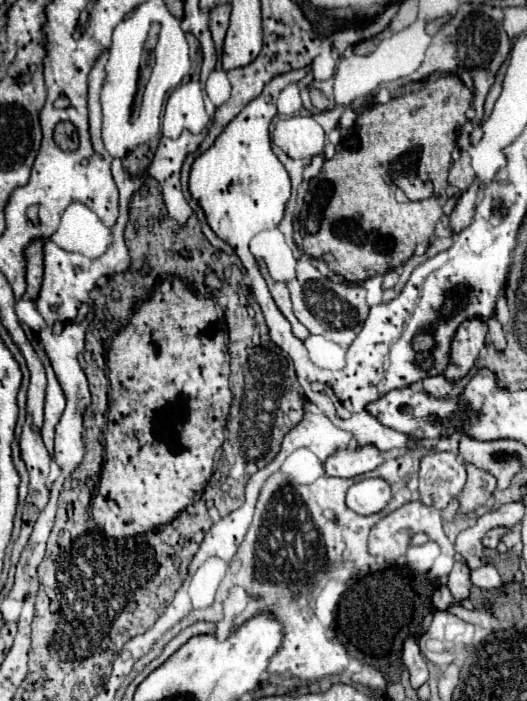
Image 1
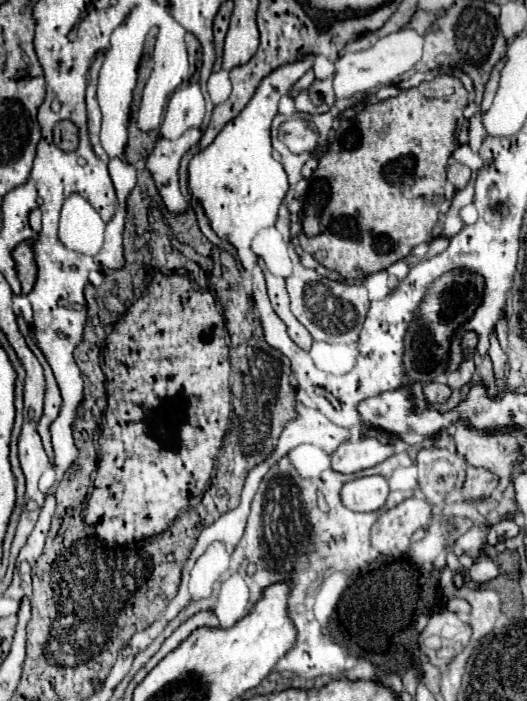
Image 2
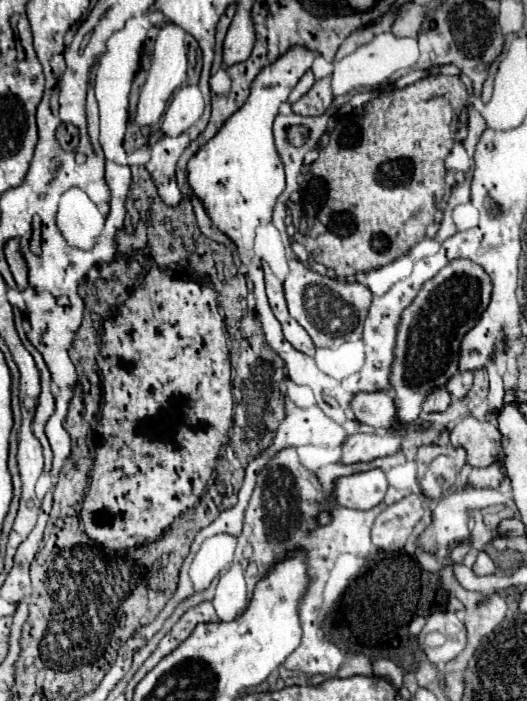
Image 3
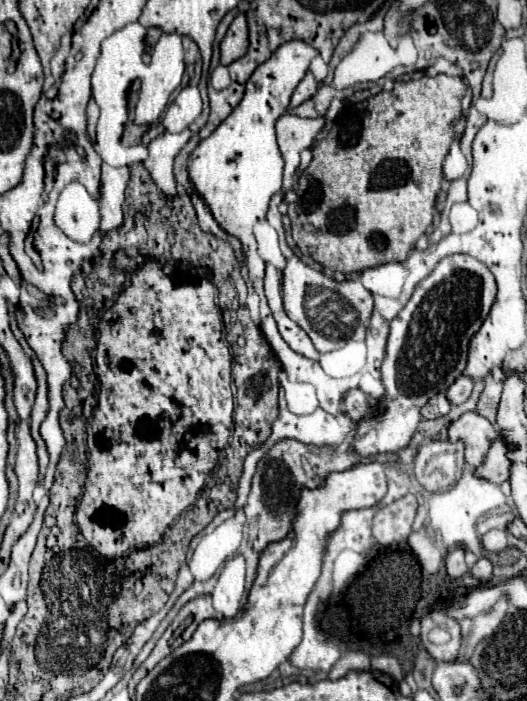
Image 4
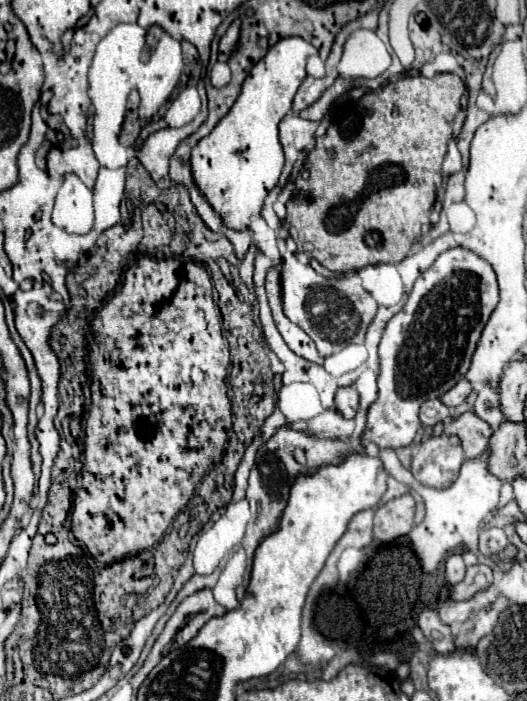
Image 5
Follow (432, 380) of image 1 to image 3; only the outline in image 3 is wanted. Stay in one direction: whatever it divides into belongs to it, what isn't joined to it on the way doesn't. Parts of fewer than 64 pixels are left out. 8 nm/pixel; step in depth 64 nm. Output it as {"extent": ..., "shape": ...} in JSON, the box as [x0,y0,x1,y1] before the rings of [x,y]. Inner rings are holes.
{"extent":[422,388,450,414],"shape":[[[434,388],[434,390],[426,396],[422,410],[428,412],[428,414],[430,414],[430,412],[444,412],[444,410],[448,408],[448,404],[450,404],[450,392],[448,392],[446,388]]]}

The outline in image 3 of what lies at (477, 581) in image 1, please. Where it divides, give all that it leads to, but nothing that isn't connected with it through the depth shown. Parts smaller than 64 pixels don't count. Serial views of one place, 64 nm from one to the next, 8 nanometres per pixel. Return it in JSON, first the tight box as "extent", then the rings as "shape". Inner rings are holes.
{"extent":[472,552,496,576],"shape":[[[480,552],[478,554],[478,558],[476,558],[474,566],[472,566],[472,570],[476,576],[490,576],[490,574],[494,574],[496,564],[490,560],[490,556],[488,558],[486,556],[488,556],[486,552]]]}

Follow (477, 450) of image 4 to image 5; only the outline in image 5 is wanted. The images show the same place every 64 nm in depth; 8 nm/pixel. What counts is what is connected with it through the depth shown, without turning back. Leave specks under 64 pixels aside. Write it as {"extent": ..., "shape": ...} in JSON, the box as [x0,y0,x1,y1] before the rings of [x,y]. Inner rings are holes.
{"extent":[444,412,492,458],"shape":[[[464,412],[462,416],[450,420],[444,426],[444,434],[458,436],[462,440],[462,448],[466,452],[466,458],[476,458],[476,456],[486,452],[492,430],[474,412]]]}

